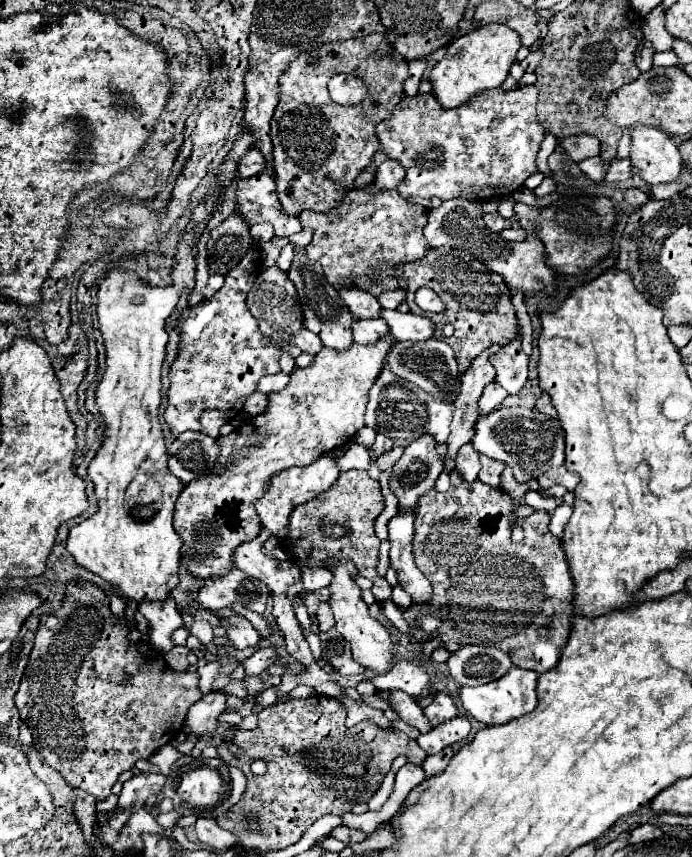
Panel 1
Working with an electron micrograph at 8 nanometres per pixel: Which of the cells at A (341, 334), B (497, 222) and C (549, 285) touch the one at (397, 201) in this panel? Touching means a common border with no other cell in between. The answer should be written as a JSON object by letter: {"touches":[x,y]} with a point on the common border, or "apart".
{"A":{"touches":[322,269]},"B":"apart","C":{"touches":[424,227]}}

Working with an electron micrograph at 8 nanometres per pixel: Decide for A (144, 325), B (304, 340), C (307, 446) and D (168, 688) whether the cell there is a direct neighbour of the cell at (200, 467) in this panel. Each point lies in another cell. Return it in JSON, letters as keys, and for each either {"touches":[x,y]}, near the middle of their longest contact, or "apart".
{"A":{"touches":[169,468]},"B":"apart","C":{"touches":[213,466]},"D":"apart"}

